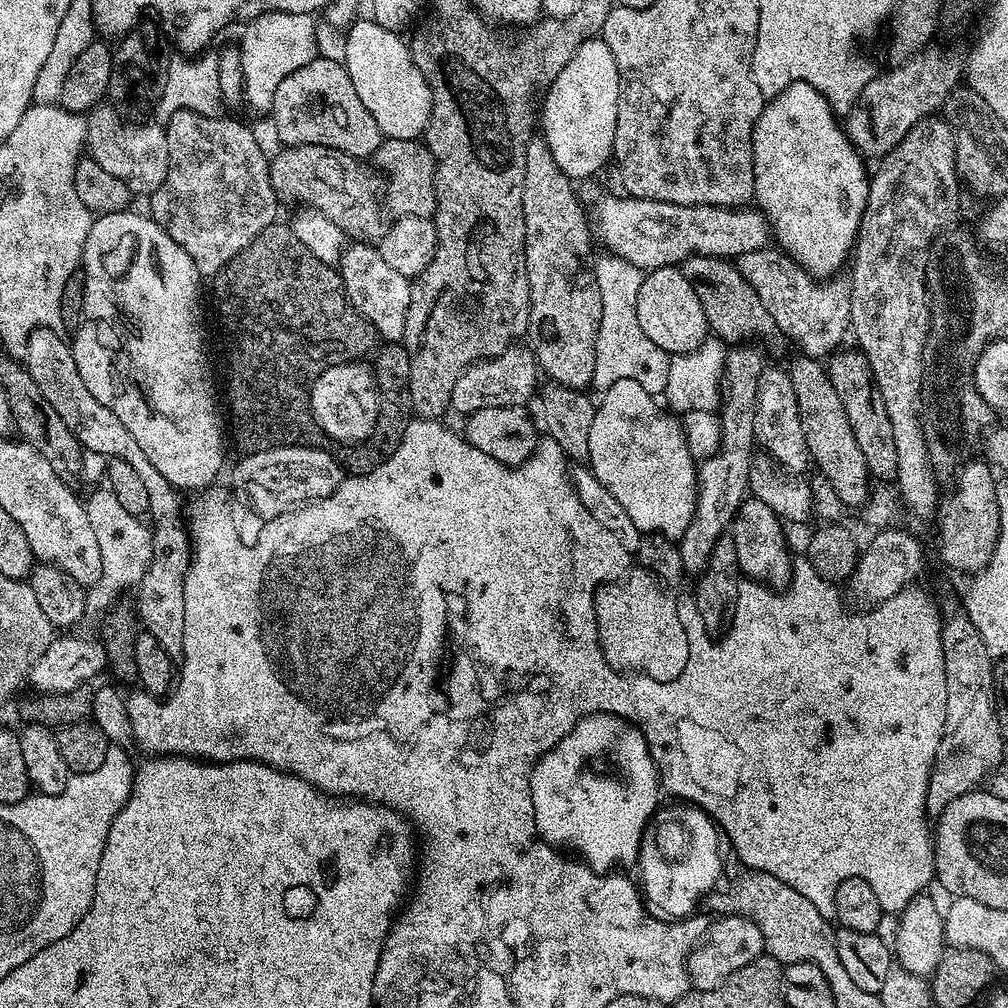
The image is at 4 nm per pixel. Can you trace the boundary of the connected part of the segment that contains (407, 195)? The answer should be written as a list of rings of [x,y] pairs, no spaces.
[[[385,137],[373,154],[373,165],[386,177],[385,205],[395,217],[426,217],[436,213],[436,163],[423,141]]]

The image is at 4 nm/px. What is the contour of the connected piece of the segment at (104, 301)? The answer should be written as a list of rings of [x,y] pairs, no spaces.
[[[135,210],[115,212],[105,216],[96,216],[92,222],[92,229],[84,243],[84,258],[82,269],[84,280],[82,283],[83,309],[80,328],[70,340],[70,347],[74,354],[74,362],[78,366],[78,374],[82,382],[86,382],[86,390],[106,406],[118,417],[118,422],[130,430],[130,438],[142,446],[142,454],[150,458],[150,463],[162,474],[168,483],[176,490],[182,488],[196,488],[203,490],[207,486],[217,483],[220,467],[224,464],[224,440],[220,437],[220,416],[216,413],[216,388],[212,385],[212,368],[208,365],[208,352],[204,349],[204,328],[200,325],[200,271],[194,266],[190,254],[178,246],[166,233],[156,225],[155,220],[147,215],[139,216]]]

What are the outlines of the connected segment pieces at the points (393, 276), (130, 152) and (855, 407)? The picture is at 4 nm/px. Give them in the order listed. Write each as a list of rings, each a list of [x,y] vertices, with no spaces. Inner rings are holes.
[[[352,242],[344,248],[338,261],[340,279],[344,282],[344,292],[348,301],[356,305],[358,311],[372,323],[376,335],[384,342],[400,342],[406,330],[406,310],[410,306],[409,277],[398,274],[390,262],[382,258],[379,247],[368,242]]]
[[[105,102],[96,105],[91,112],[87,113],[87,155],[94,162],[98,162],[102,170],[126,182],[126,186],[133,194],[140,194],[140,192],[151,194],[154,190],[158,190],[158,186],[162,186],[168,169],[165,125],[163,123],[131,124],[130,121],[123,120],[115,110],[117,111],[111,103]]]
[[[837,350],[827,357],[828,377],[834,390],[838,390],[838,398],[842,398],[846,418],[850,418],[854,442],[858,442],[858,450],[862,450],[862,458],[866,458],[869,473],[875,479],[877,476],[877,481],[891,481],[898,470],[898,453],[894,446],[894,430],[890,427],[890,417],[886,415],[886,402],[882,402],[882,394],[878,390],[870,370],[870,362],[864,353],[859,350],[844,351]]]

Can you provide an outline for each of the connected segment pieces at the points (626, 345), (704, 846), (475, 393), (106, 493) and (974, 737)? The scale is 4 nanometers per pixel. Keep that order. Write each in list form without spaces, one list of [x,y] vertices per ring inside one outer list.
[[[611,254],[603,255],[595,257],[598,294],[602,294],[602,322],[596,339],[596,361],[594,362],[594,378],[591,387],[603,390],[614,386],[614,382],[622,382],[622,378],[634,378],[634,382],[638,382],[638,386],[642,386],[642,390],[653,394],[663,393],[666,378],[670,375],[669,353],[654,346],[654,342],[650,342],[650,338],[646,338],[641,324],[638,323],[638,290],[642,290],[645,273],[638,266],[634,266],[622,258]]]
[[[682,802],[673,805],[661,807],[646,827],[640,842],[638,867],[645,901],[663,917],[677,920],[689,917],[700,898],[705,899],[717,887],[722,856],[719,827],[712,817],[696,805]]]
[[[513,346],[507,348],[502,354],[490,357],[489,360],[478,360],[467,368],[454,382],[454,394],[450,405],[451,411],[471,414],[483,408],[506,406],[518,408],[527,405],[527,400],[537,395],[536,376],[538,365],[536,357],[527,347]]]
[[[100,486],[84,500],[86,518],[90,518],[90,527],[94,538],[98,538],[98,550],[102,552],[102,574],[96,584],[89,585],[85,593],[87,609],[92,613],[105,613],[119,600],[120,591],[127,584],[139,585],[152,556],[153,529],[141,517],[130,514],[118,503],[118,498],[106,486]]]
[[[959,614],[960,616],[952,616],[943,621],[940,633],[942,634],[942,654],[944,655],[944,669],[946,670],[946,722],[942,730],[942,738],[940,745],[936,751],[936,757],[932,763],[932,773],[928,779],[928,789],[926,790],[926,812],[929,817],[939,817],[942,810],[946,810],[946,806],[950,806],[950,802],[954,802],[954,798],[958,798],[967,792],[975,792],[985,783],[989,772],[993,772],[999,764],[1005,759],[1004,756],[1004,740],[1006,740],[1006,733],[998,726],[998,714],[996,713],[996,703],[994,702],[994,690],[992,689],[992,665],[994,663],[993,657],[988,655],[986,646],[980,637],[980,630],[972,625],[971,620],[967,615]]]

